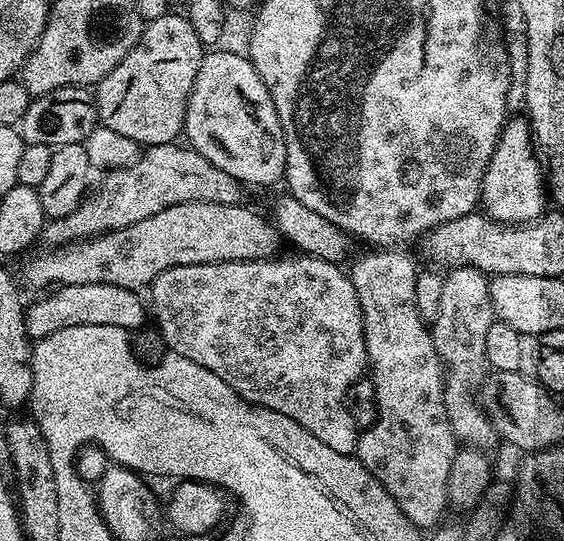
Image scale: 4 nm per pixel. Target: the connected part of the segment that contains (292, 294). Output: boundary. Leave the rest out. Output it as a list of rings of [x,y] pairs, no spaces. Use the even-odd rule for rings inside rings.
[[[308,255],[278,256],[268,261],[224,261],[180,265],[163,271],[147,293],[153,296],[151,317],[172,352],[183,355],[207,371],[215,371],[244,401],[295,419],[315,439],[334,451],[356,454],[359,430],[347,415],[347,387],[367,369],[365,332],[357,288],[336,261]]]

